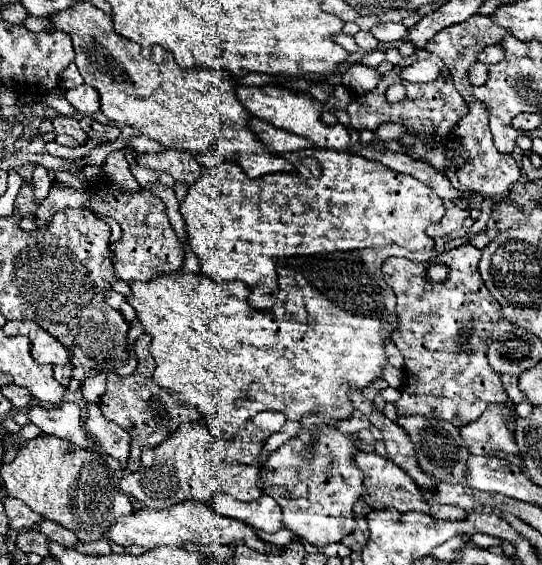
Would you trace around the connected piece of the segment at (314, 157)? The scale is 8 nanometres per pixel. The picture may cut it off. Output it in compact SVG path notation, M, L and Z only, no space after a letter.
M168 149L158 155L156 153L140 155L140 165L166 171L176 181L190 185L184 201L180 203L180 215L186 225L190 247L194 249L200 261L200 271L212 277L214 281L218 279L244 281L248 287L252 287L248 301L256 309L274 307L278 295L276 261L282 257L352 251L362 247L386 247L386 245L400 245L410 251L434 249L434 239L426 235L426 227L442 219L444 201L422 181L410 175L396 173L378 161L368 161L358 155L330 151L330 149L296 151L294 159L298 159L298 163L308 163L308 169L298 169L298 175L270 173L258 179L246 177L244 171L232 161L224 161L222 165L212 169L200 167L198 161L194 161L188 153L176 149Z

